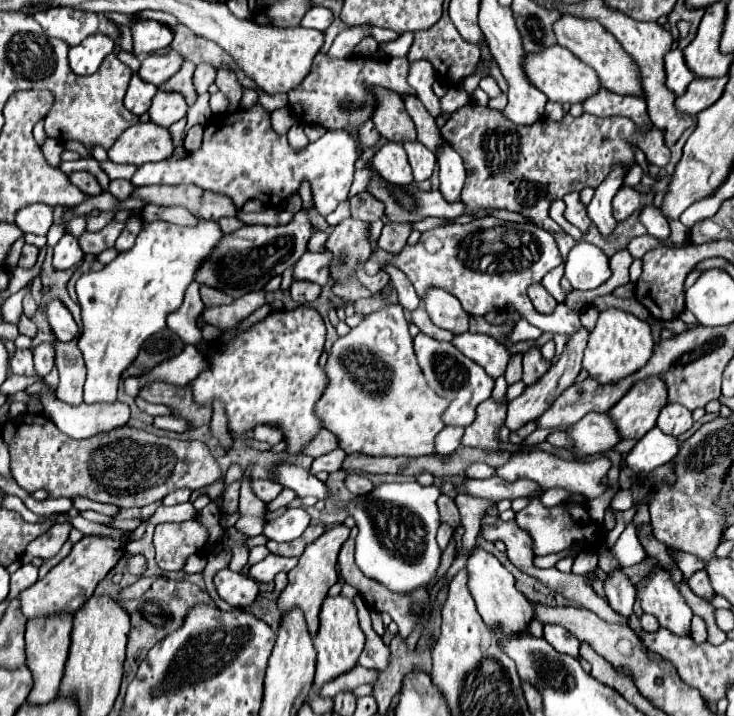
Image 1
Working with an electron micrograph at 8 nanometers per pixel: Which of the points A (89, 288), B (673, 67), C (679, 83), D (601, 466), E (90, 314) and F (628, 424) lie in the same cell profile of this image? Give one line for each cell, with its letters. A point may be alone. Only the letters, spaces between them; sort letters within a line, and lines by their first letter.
A E
B C
D
F

